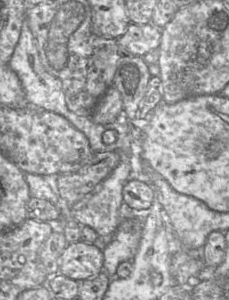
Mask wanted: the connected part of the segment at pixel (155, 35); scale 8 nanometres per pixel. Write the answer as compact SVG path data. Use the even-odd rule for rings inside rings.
M130 23L125 33L117 38L122 55L140 56L159 47L161 29L152 23L138 25Z

